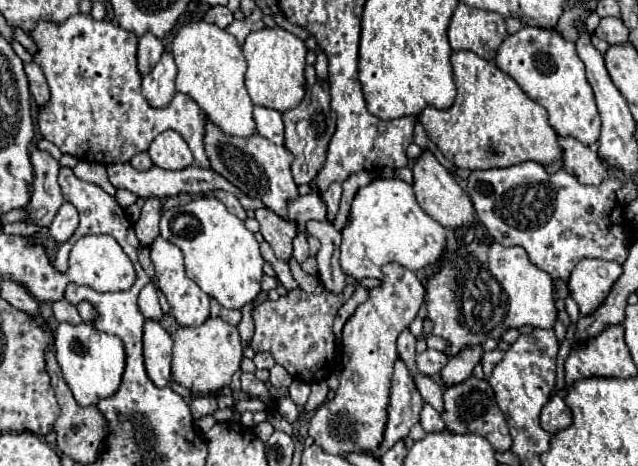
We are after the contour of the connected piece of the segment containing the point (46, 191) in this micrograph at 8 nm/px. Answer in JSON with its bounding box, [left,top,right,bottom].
[27,149,63,227]

